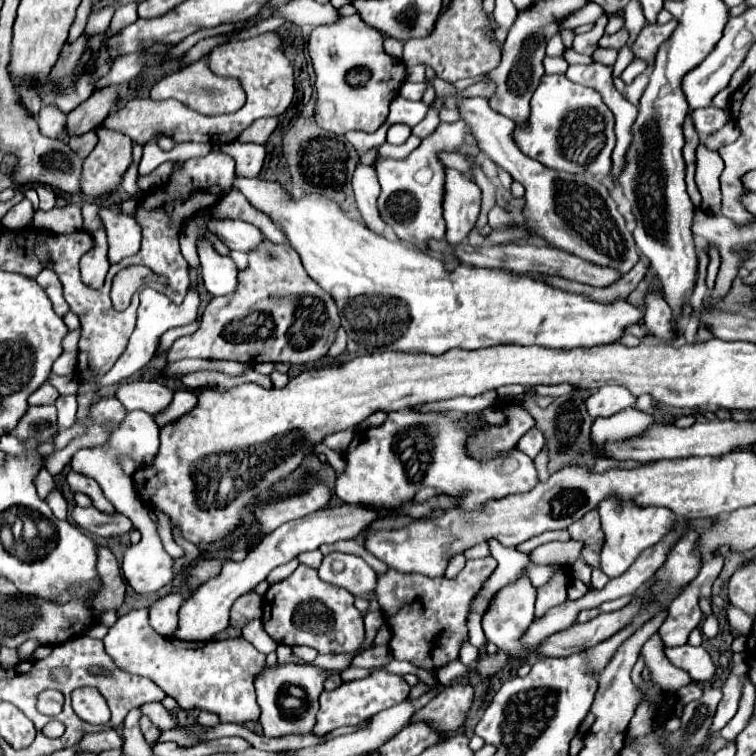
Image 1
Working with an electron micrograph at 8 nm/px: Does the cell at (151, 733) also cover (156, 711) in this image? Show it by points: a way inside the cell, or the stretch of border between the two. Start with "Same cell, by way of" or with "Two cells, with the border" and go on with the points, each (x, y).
Two cells, with the border (142, 715), (146, 715), (146, 717), (149, 717), (150, 721), (155, 726), (158, 726), (158, 729), (161, 729), (162, 731)

